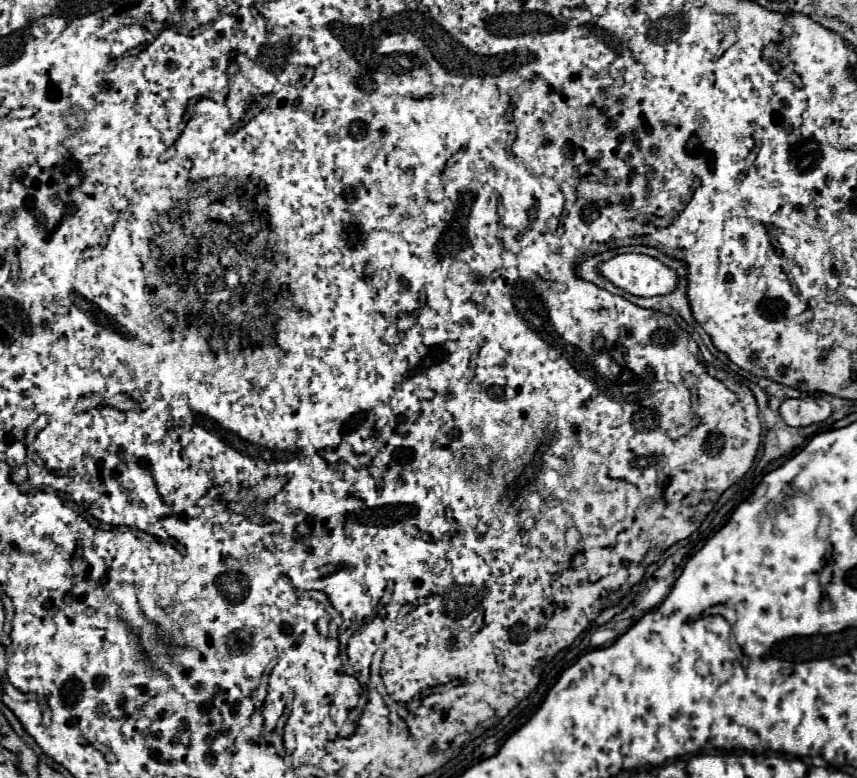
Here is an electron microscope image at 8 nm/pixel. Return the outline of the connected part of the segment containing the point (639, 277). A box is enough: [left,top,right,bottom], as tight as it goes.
[596,255,676,297]

